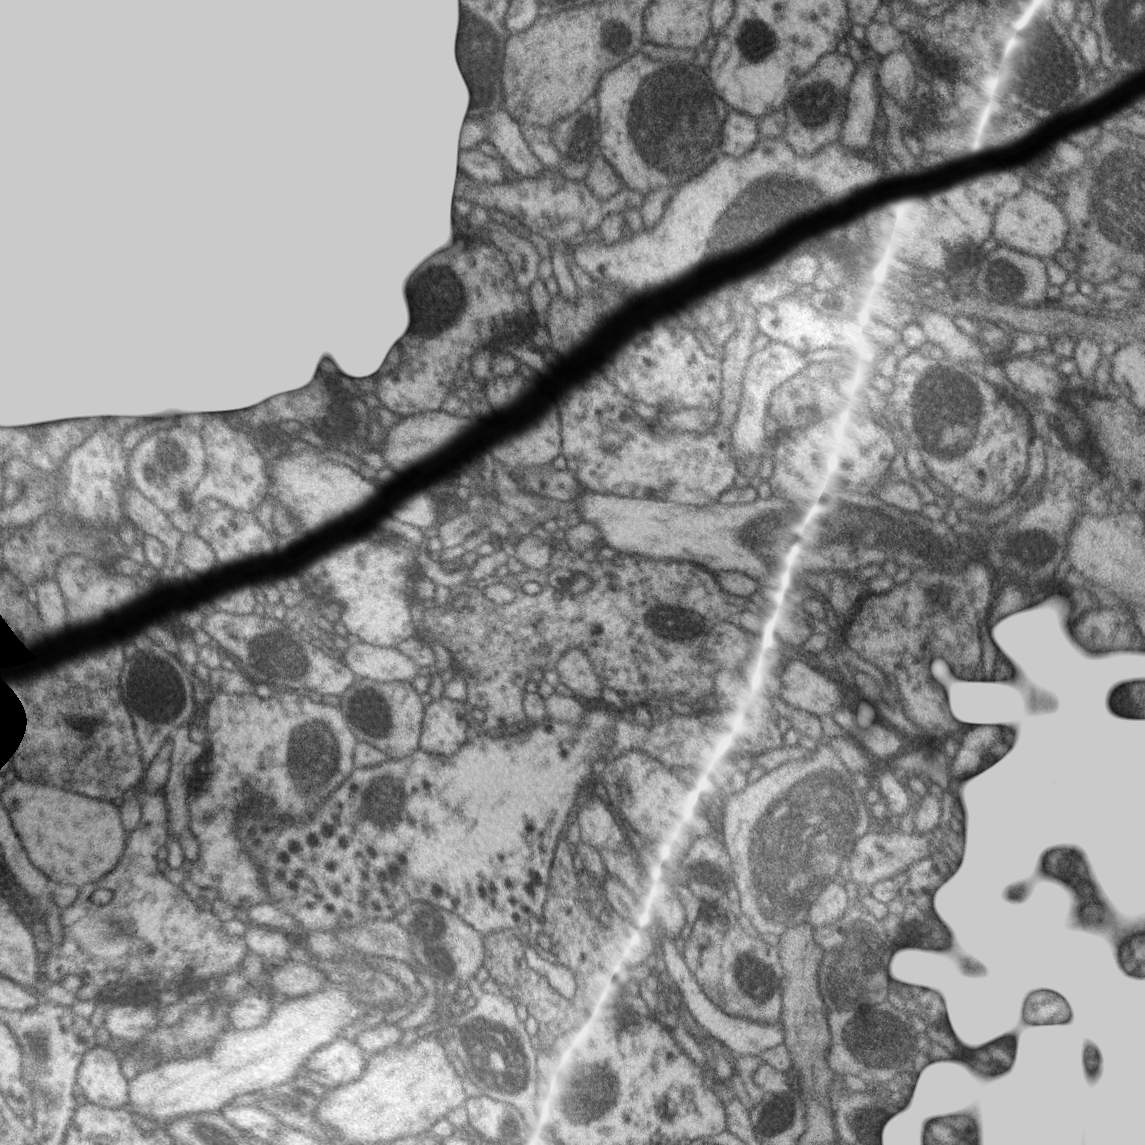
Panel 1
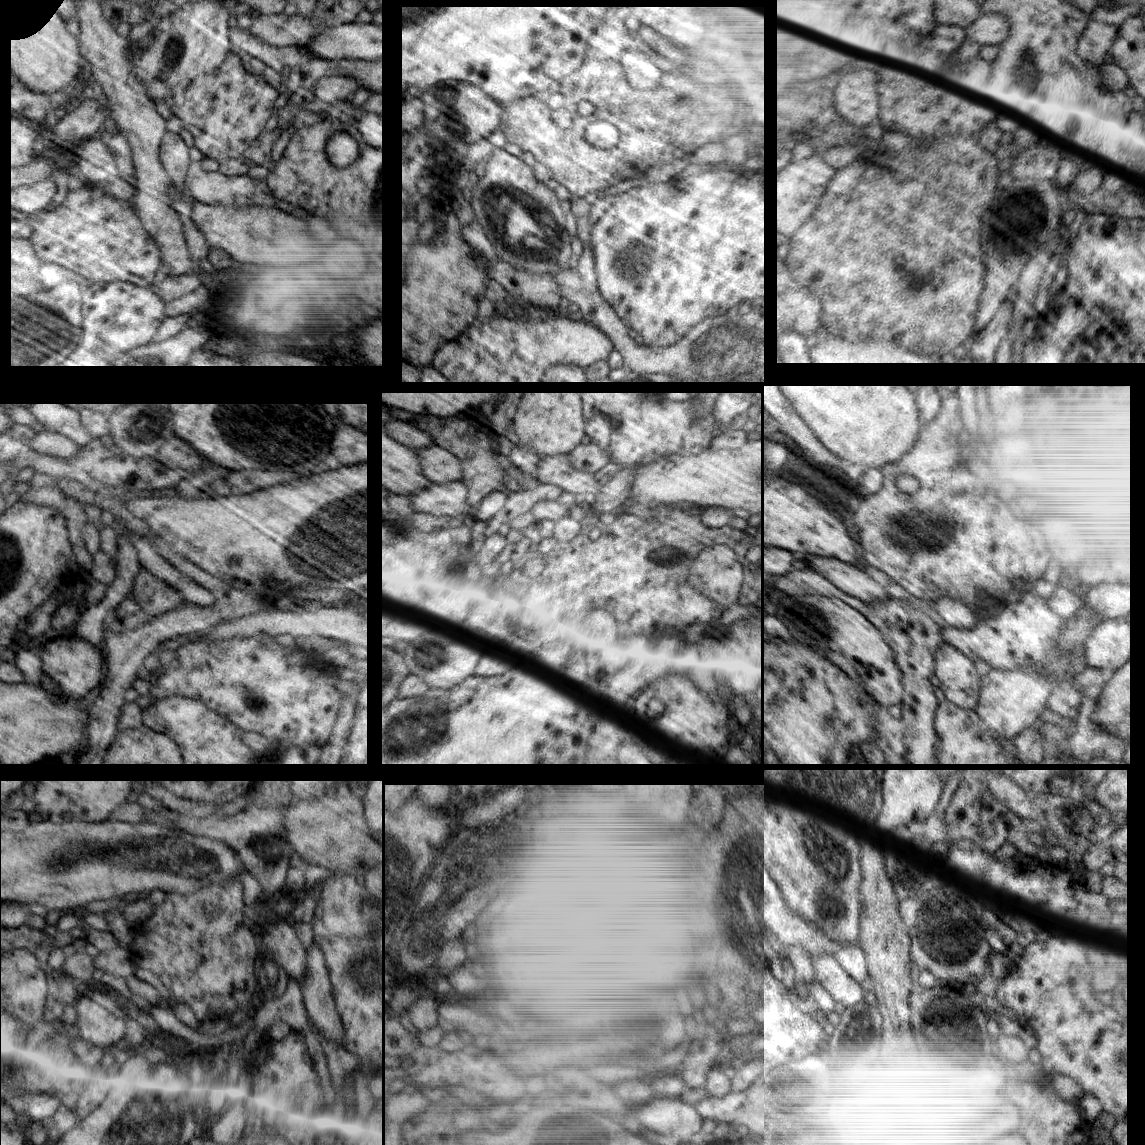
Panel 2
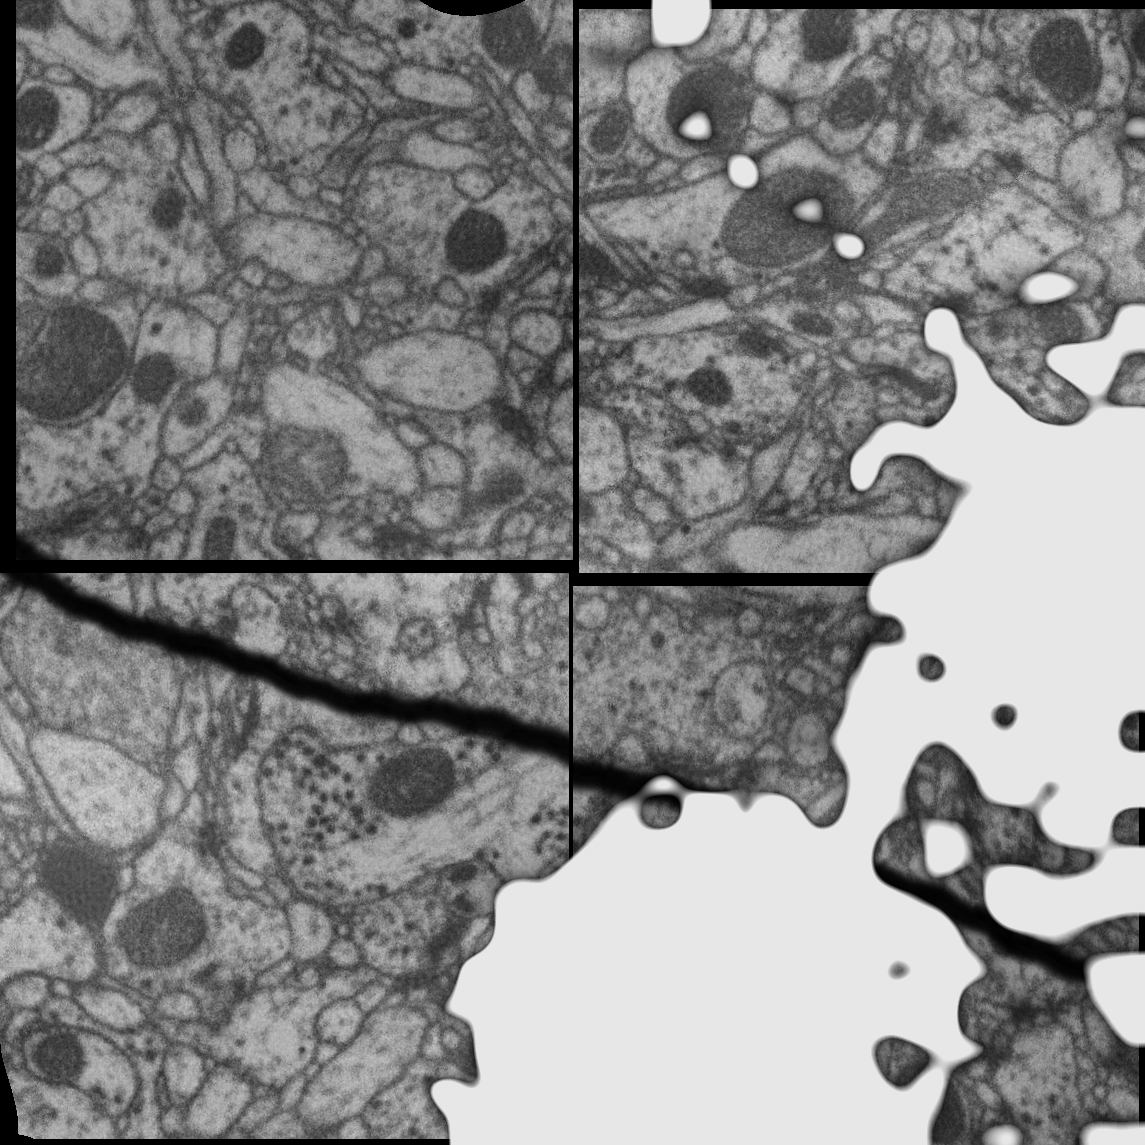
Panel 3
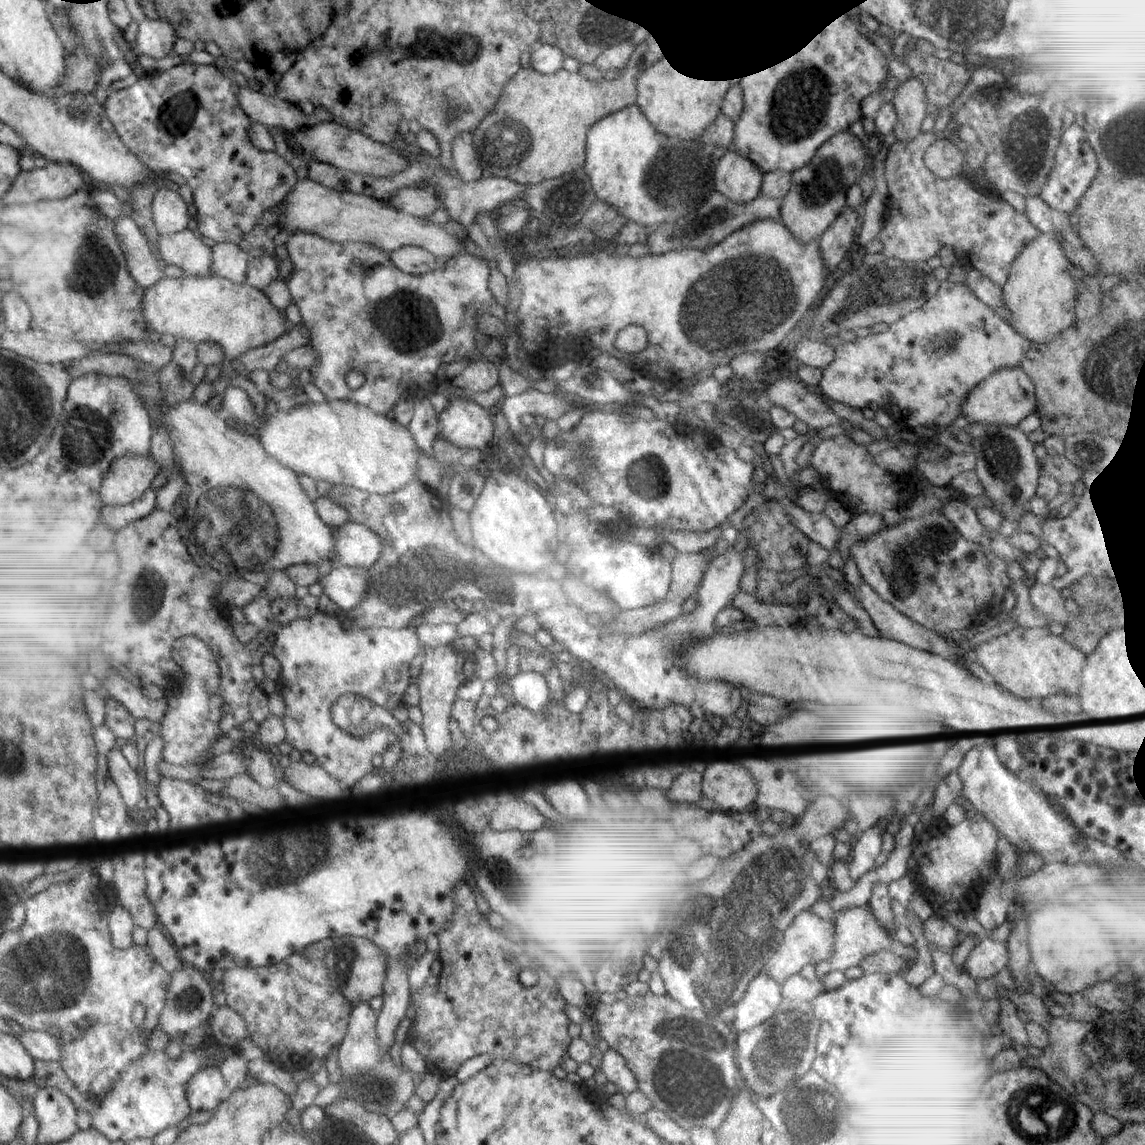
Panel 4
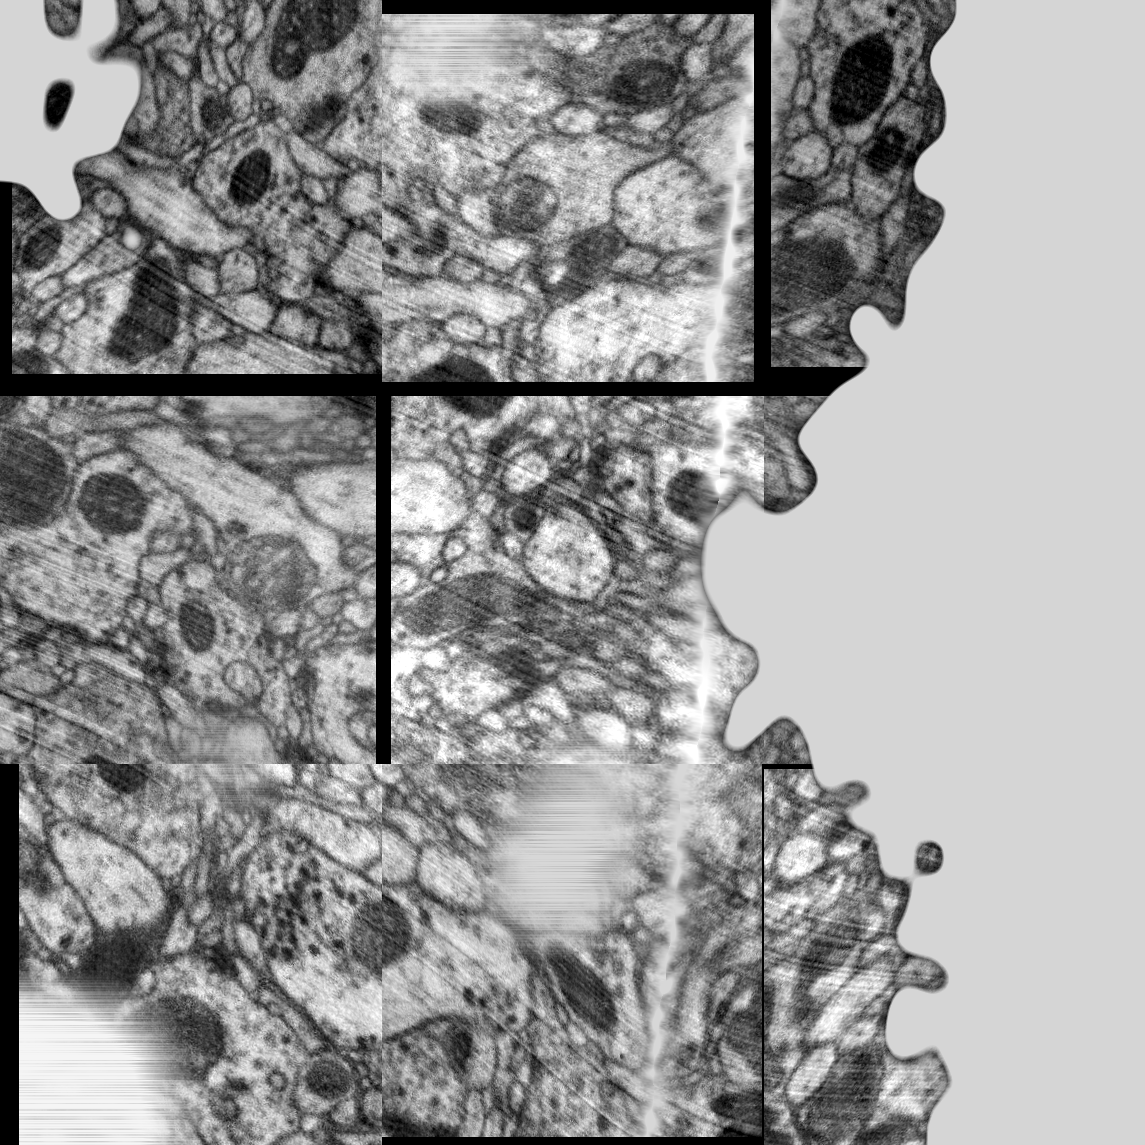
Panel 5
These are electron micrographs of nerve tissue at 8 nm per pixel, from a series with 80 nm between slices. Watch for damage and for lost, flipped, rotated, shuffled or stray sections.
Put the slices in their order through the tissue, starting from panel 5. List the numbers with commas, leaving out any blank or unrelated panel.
5, 4, 3, 2, 1

